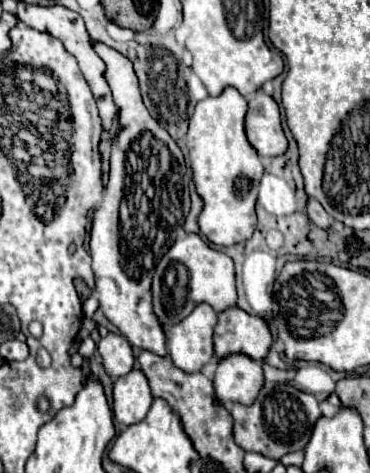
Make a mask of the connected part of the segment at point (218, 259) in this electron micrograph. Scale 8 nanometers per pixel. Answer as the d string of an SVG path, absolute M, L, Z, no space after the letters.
M189 233L183 239L179 239L169 253L155 265L153 279L155 275L163 279L164 273L172 261L183 263L189 269L189 289L187 292L187 301L183 308L177 312L173 323L179 323L187 317L199 303L207 303L213 307L215 313L221 313L229 307L237 305L237 291L235 291L235 269L233 269L233 261L229 255L211 249L197 233Z

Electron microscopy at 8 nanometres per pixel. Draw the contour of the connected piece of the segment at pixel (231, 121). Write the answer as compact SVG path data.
M229 87L219 97L207 97L205 101L197 103L187 131L193 181L199 197L203 199L203 209L197 217L197 225L211 243L223 247L247 241L257 225L255 201L263 165L257 151L245 137L245 113L245 97L237 89Z

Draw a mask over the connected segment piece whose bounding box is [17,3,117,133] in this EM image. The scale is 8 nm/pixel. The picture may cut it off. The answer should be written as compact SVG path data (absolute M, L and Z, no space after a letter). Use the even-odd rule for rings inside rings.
M19 3L17 5L17 17L19 21L23 21L25 25L37 29L37 31L47 31L51 33L53 37L57 37L65 49L77 59L79 63L79 69L85 77L85 81L89 83L91 87L91 93L97 101L97 109L99 109L99 117L101 117L101 127L103 127L103 133L109 133L113 121L117 119L117 105L113 103L113 95L111 95L111 89L109 85L105 83L105 63L103 59L93 51L93 39L89 37L87 29L85 29L85 21L81 19L81 15L77 15L75 11L69 11L67 7L59 7L59 5L53 5L53 7L39 7L39 5L27 5L27 3Z

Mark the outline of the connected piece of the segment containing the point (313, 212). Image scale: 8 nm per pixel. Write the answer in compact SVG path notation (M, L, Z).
M311 199L309 203L307 203L307 215L309 215L309 219L317 225L317 227L321 227L321 229L329 229L329 225L331 225L331 217L325 213L325 209L321 207L321 203L317 203L315 199Z

